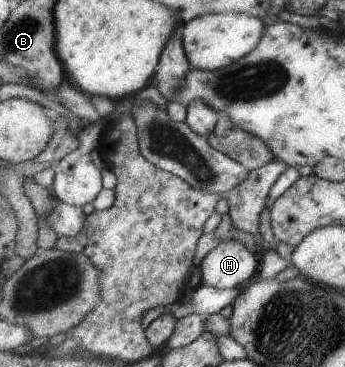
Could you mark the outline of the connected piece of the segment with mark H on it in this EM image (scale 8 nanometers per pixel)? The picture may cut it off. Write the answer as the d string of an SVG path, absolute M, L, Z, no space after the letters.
M226 240L206 255L201 268L203 283L218 289L234 289L258 275L258 257L240 240Z

